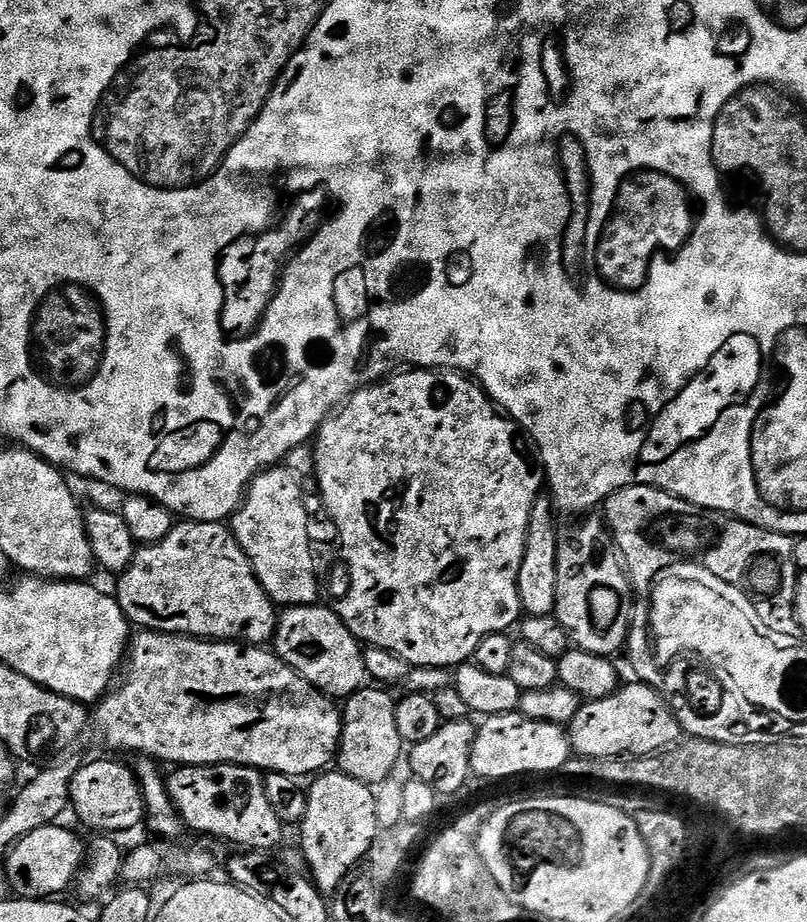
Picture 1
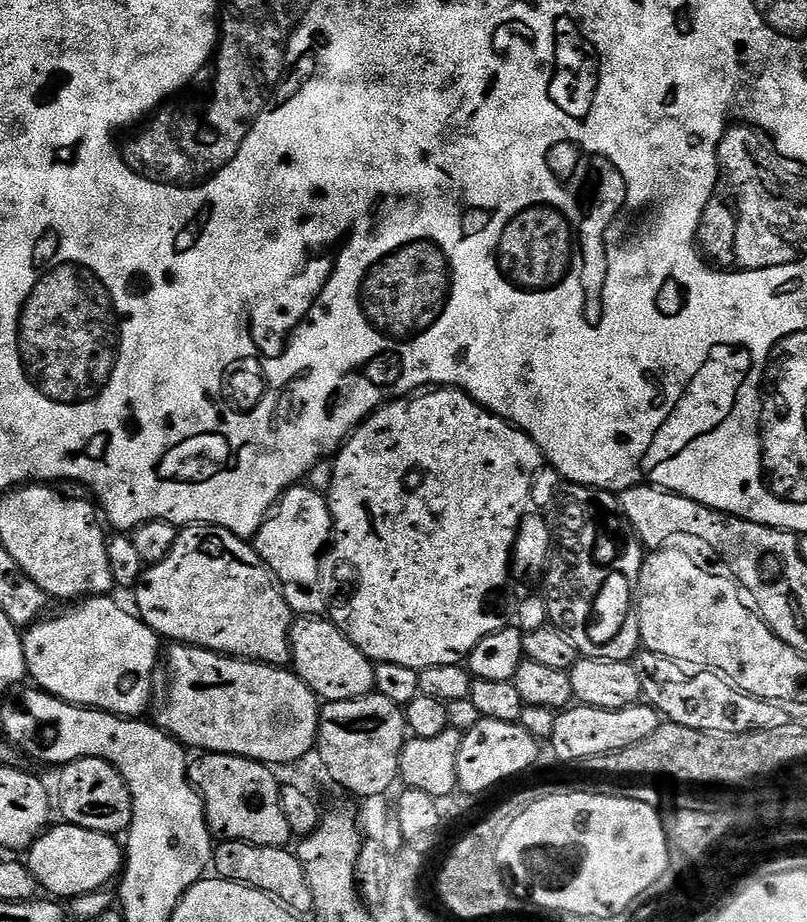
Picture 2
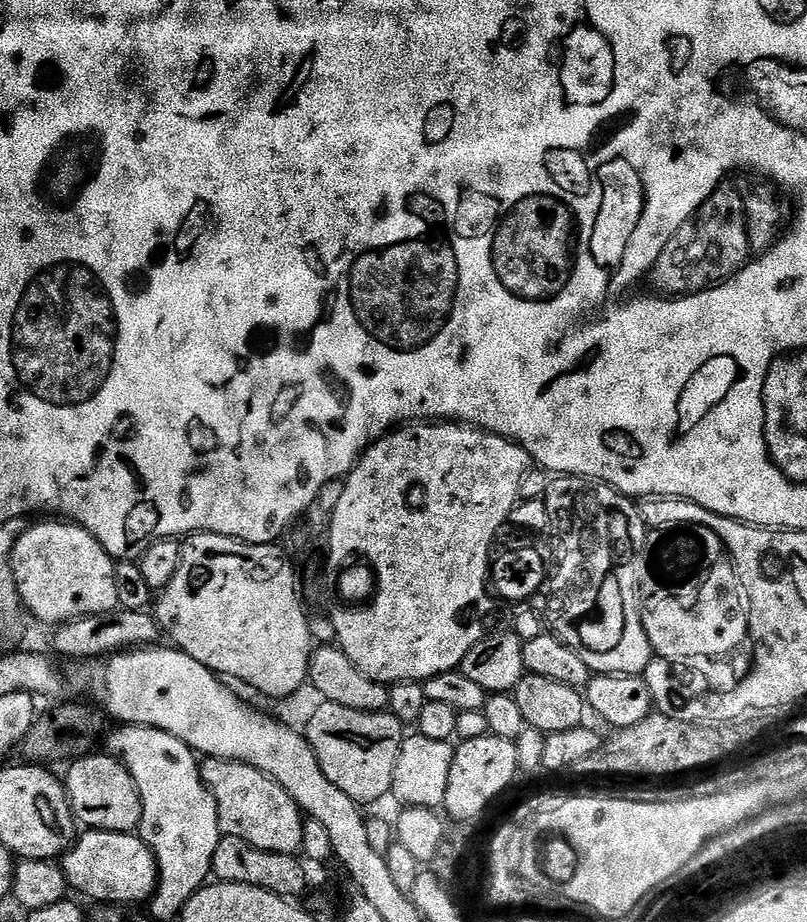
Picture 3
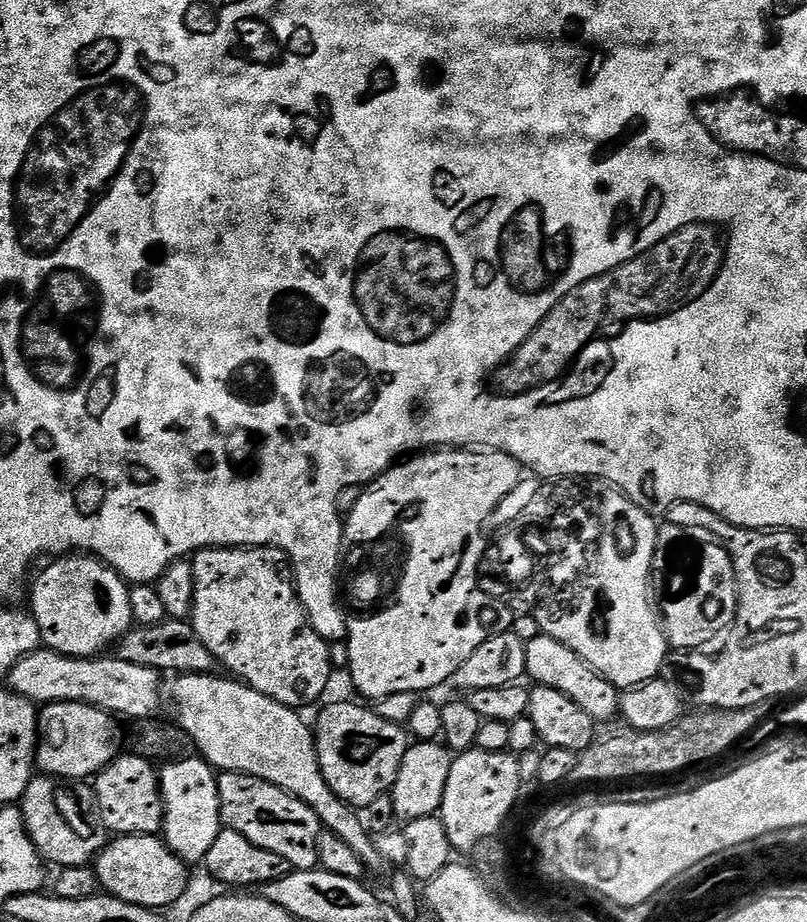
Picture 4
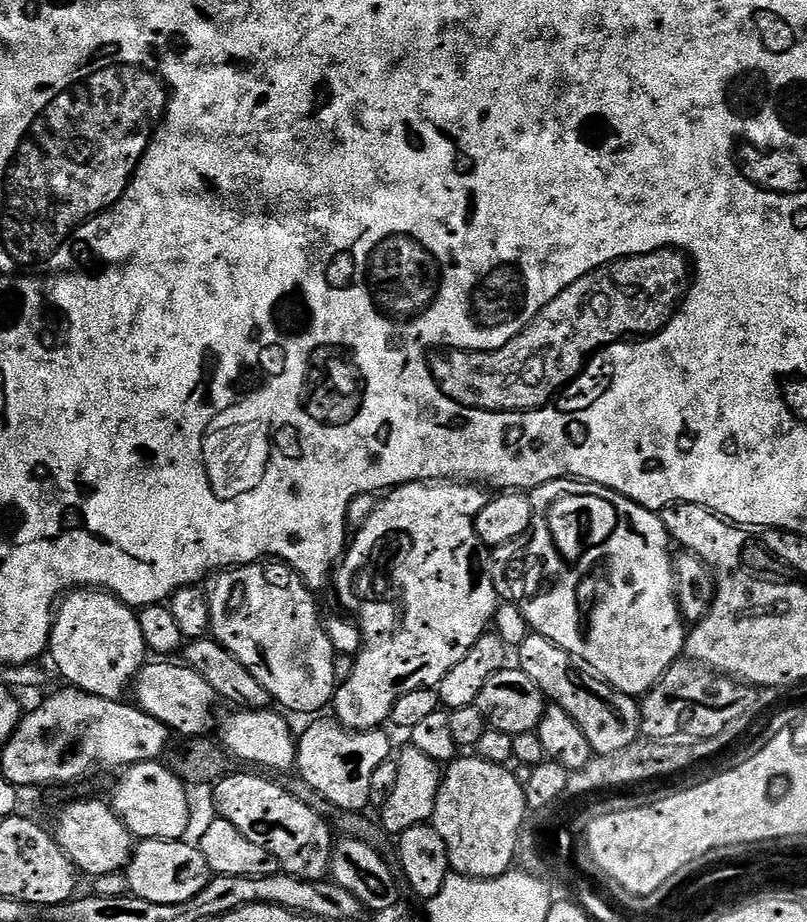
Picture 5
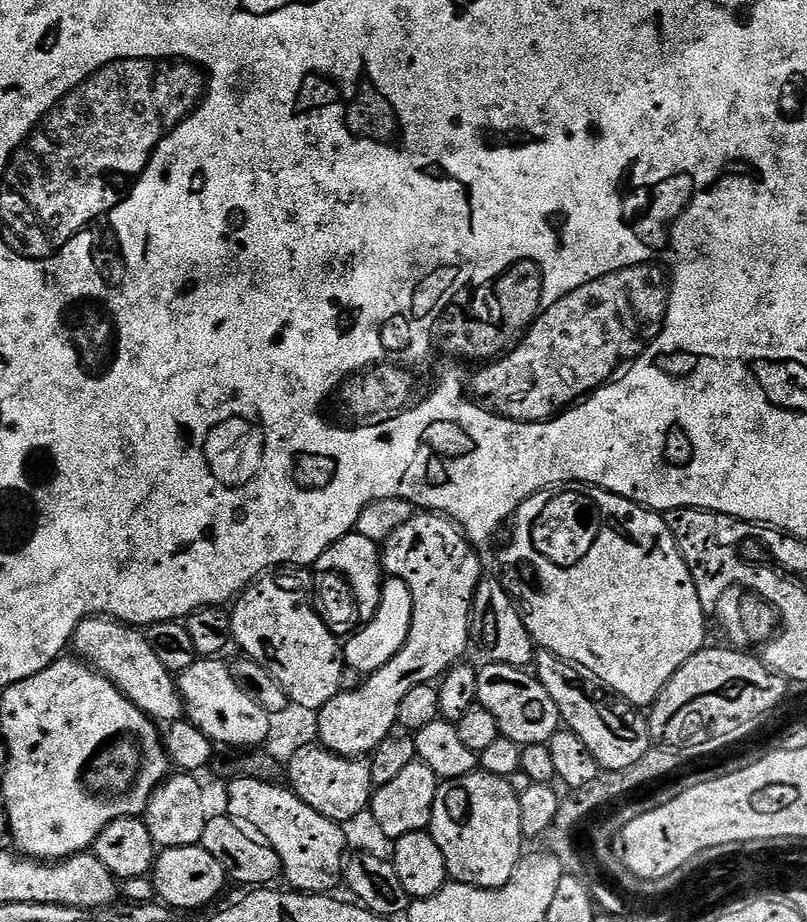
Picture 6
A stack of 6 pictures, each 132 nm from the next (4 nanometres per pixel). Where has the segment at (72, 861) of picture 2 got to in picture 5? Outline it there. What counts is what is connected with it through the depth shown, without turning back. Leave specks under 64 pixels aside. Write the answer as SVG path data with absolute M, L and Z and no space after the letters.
M184 840L139 841L126 869L129 893L146 898L146 902L190 902L194 894L199 894L212 881L214 873L210 870L210 862L202 858L199 847L188 843Z

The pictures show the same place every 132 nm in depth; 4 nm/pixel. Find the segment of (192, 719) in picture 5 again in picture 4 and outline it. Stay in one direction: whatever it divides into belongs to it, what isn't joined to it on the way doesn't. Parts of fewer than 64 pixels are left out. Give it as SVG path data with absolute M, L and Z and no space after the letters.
M47 650L31 652L12 667L6 684L11 691L37 706L60 702L86 703L116 718L129 716L132 722L155 717L160 708L161 673L146 666L134 666L134 662L104 659L59 656Z

